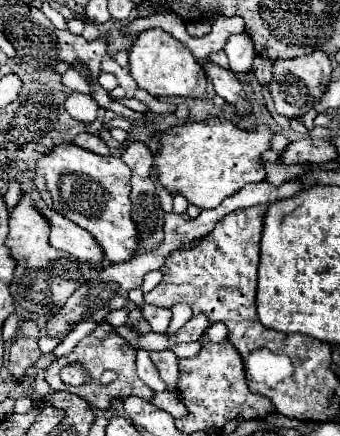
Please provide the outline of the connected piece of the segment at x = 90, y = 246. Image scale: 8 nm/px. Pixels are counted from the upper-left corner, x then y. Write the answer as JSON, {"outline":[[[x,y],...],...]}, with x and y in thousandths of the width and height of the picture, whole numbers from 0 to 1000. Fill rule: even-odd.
{"outline":[[[121,459],[109,468],[109,477],[121,477],[121,486],[132,486],[132,495],[150,509],[144,555],[162,569],[203,578],[209,587],[221,587],[238,601],[256,601],[279,619],[297,619],[309,610],[309,583],[303,583],[297,564],[238,518],[215,514],[174,486],[144,482],[138,472],[121,468]]]}

